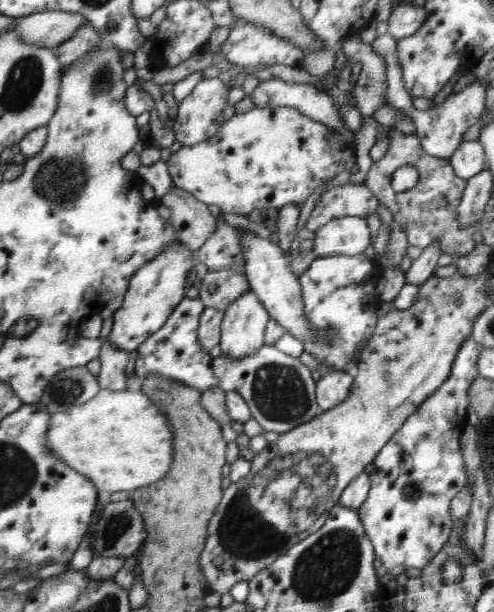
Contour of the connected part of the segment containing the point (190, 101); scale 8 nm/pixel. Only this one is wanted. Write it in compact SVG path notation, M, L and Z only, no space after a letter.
M218 77L203 78L193 92L179 103L177 116L171 121L171 125L175 139L182 146L202 144L221 131L222 125L226 123L223 119L223 109L227 107L227 89Z

